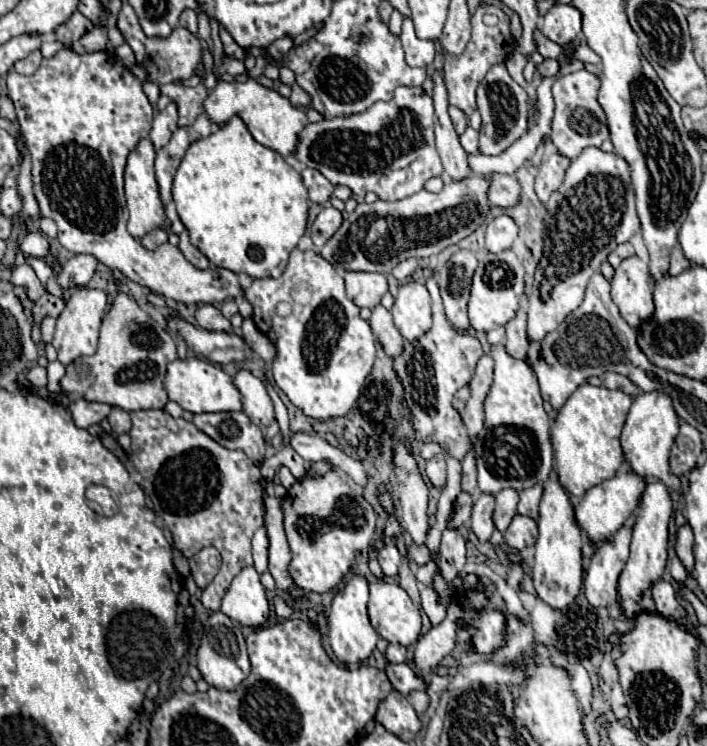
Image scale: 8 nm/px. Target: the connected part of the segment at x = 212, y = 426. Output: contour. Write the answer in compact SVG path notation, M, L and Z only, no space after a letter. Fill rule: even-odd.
M241 411L237 413L199 413L193 415L193 425L227 449L241 449L253 461L265 457L265 439L257 425Z

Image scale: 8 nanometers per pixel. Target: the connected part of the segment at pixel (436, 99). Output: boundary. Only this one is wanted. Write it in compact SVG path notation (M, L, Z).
M433 71L431 79L433 79L433 105L435 105L435 143L439 157L451 179L469 177L471 171L467 167L467 153L461 147L459 137L447 113L449 101L447 101L447 89L441 71Z

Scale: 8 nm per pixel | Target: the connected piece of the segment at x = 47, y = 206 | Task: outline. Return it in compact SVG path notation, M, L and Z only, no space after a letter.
M63 49L55 57L43 59L39 69L29 77L9 71L7 91L15 105L17 121L31 153L33 193L39 205L39 217L49 217L57 223L57 239L67 251L93 255L99 263L107 265L113 271L121 271L127 279L133 279L153 293L181 303L203 305L243 297L243 289L235 273L223 269L223 279L215 281L211 269L197 269L183 257L179 247L163 243L157 251L149 251L143 249L143 245L127 231L129 213L123 193L123 171L127 155L143 137L149 135L153 121L151 103L143 93L141 81L131 71L115 65L113 57L107 51L79 55L71 49Z

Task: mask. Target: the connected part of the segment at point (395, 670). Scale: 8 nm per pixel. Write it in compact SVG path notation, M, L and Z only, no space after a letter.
M389 663L385 673L387 673L389 681L393 683L393 687L403 695L407 695L409 691L425 691L427 689L427 681L421 679L415 669L411 671L411 667L407 663L401 663L401 665Z

